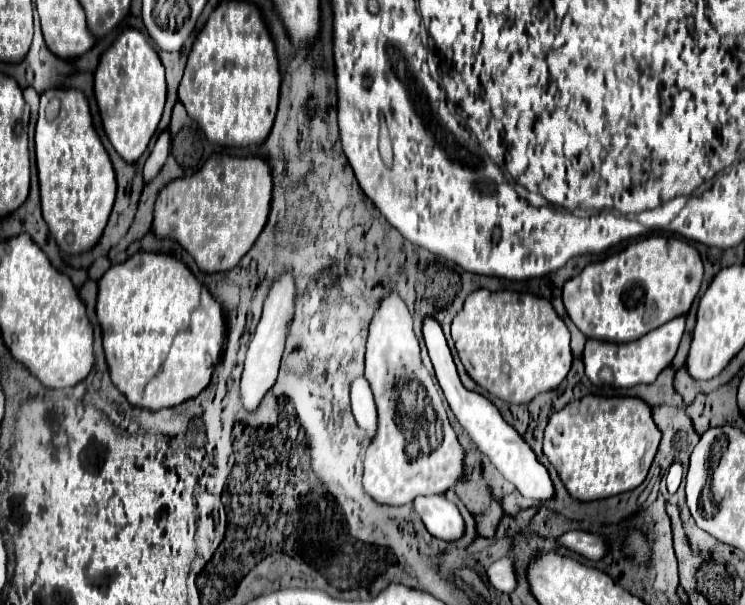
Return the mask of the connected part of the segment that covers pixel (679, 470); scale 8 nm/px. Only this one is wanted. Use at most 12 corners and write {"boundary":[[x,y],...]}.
{"boundary":[[675,461],[667,473],[667,489],[675,493],[683,479],[683,465]]}

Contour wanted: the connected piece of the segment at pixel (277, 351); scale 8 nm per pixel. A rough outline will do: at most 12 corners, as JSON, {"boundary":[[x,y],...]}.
{"boundary":[[295,279],[271,285],[241,375],[241,401],[257,411],[275,385],[293,321]]}

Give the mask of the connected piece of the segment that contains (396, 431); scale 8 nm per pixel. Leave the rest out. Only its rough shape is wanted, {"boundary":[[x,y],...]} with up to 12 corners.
{"boundary":[[395,291],[371,319],[363,489],[401,507],[463,481],[463,447]]}

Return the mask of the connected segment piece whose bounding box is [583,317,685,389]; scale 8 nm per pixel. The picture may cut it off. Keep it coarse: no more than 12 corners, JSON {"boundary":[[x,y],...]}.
{"boundary":[[685,317],[631,343],[589,339],[593,385],[651,383],[671,365]]}

